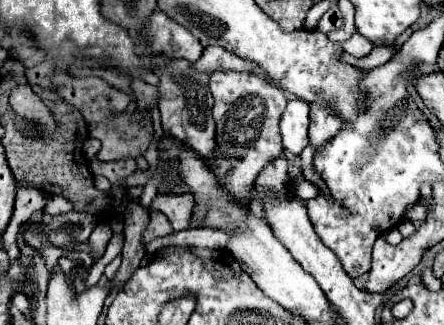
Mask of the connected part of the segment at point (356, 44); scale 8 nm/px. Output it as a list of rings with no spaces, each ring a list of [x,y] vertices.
[[[355,31],[347,41],[343,41],[343,47],[353,57],[367,57],[371,53],[371,43],[365,37],[361,37],[359,31]]]

